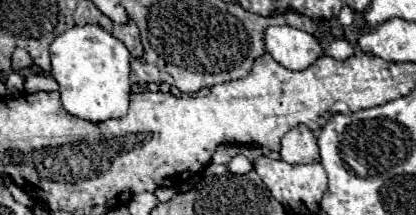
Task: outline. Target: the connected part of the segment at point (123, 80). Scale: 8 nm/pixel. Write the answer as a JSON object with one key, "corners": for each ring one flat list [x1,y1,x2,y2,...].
{"corners":[[97,24,73,26,65,34,51,42,51,66,53,76,59,82,63,108,91,122,103,122,109,118,121,118,129,106,129,60,131,54,121,40,105,32]]}

